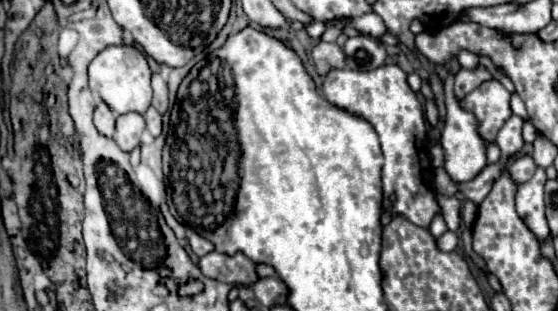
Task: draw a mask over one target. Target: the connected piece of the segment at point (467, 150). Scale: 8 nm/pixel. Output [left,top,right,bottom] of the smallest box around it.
[441,73,487,182]

